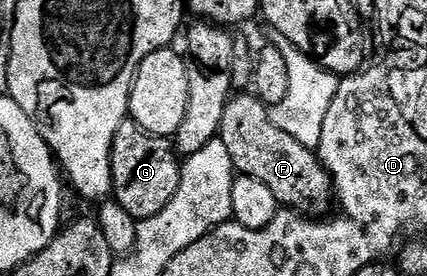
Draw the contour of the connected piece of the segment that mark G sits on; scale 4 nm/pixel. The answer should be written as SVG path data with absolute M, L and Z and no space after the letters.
M127 119L121 124L119 131L115 131L115 139L111 147L112 196L117 204L123 207L123 211L127 211L127 215L134 217L138 223L151 219L155 215L159 215L159 211L163 211L163 207L167 207L167 203L171 203L171 199L175 199L181 182L182 164L182 158L170 138L151 135L147 131L143 131L143 127L136 125L132 119Z

